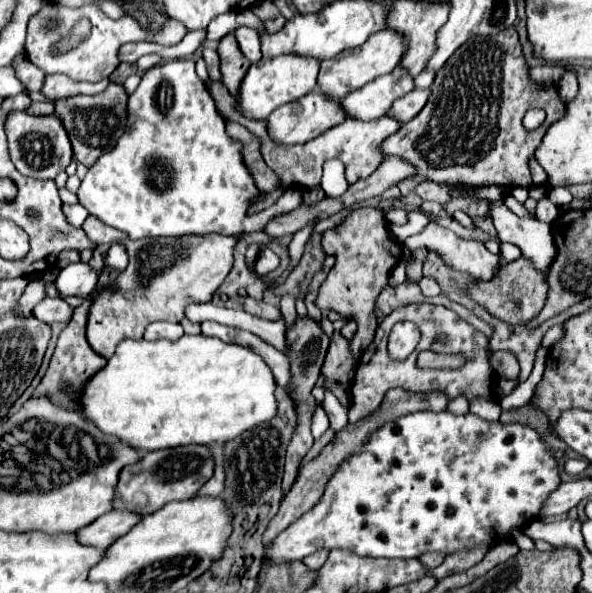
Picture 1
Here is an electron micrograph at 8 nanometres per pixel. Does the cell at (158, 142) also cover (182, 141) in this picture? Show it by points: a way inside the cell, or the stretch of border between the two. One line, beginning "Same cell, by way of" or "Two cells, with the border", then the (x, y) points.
Same cell, by way of (170, 139)

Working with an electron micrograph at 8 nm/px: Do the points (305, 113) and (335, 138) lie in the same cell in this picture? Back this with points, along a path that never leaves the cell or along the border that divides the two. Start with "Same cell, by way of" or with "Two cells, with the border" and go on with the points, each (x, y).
Two cells, with the border (266, 121), (268, 122), (268, 133), (272, 141), (275, 141), (278, 145), (299, 145), (314, 140), (323, 132), (343, 123), (348, 117)

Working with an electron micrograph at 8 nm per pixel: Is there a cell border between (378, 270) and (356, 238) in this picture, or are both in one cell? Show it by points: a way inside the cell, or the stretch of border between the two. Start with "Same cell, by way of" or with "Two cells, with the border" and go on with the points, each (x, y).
Same cell, by way of (381, 265)

